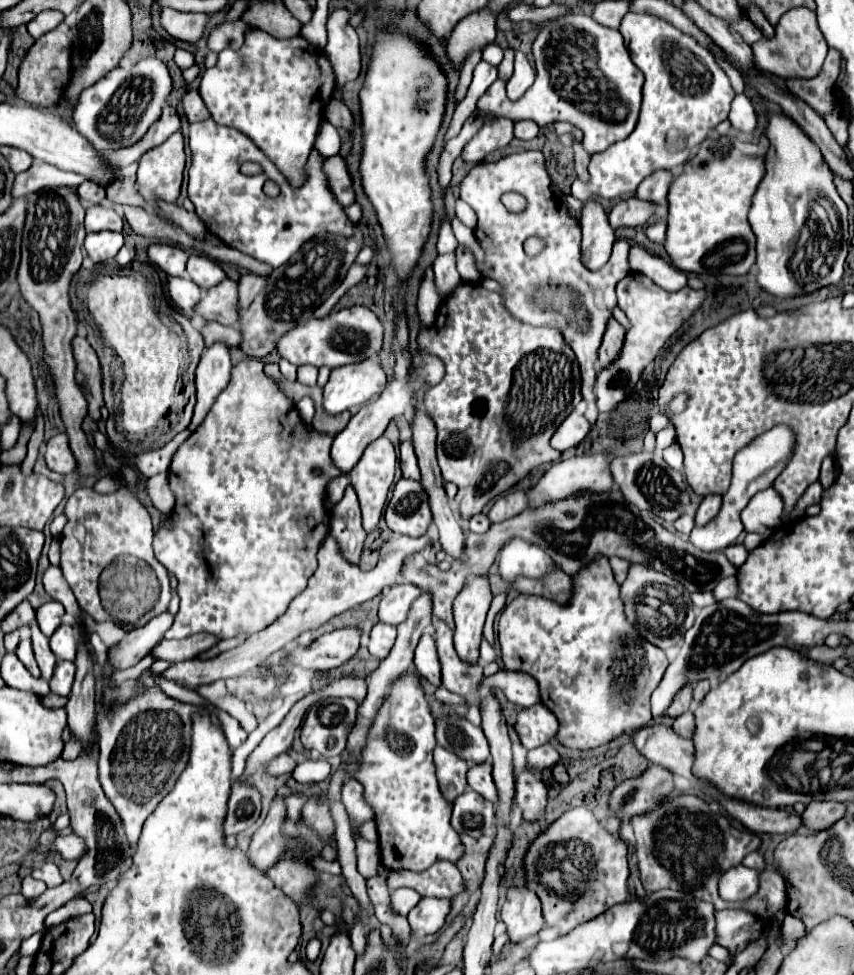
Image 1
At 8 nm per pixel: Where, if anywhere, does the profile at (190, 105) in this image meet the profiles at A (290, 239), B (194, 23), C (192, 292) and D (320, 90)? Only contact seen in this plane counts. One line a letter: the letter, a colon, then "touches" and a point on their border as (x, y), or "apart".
A: touches (200, 120)
B: apart
C: apart
D: touches (204, 103)

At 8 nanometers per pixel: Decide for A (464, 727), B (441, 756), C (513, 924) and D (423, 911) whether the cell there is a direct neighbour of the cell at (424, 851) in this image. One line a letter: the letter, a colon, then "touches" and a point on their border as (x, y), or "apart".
A: touches (434, 732)
B: touches (436, 778)
C: apart
D: apart

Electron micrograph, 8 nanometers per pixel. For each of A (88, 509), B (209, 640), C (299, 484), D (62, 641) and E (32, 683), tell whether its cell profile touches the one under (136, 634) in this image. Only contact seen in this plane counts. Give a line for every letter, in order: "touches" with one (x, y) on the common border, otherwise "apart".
A: touches (158, 613)
B: touches (157, 645)
C: touches (169, 627)
D: apart
E: apart

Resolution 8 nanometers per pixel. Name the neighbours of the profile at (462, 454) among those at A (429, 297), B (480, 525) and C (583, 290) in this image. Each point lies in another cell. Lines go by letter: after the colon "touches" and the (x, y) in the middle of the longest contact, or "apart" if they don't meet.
A: touches (435, 316)
B: touches (475, 515)
C: touches (550, 327)

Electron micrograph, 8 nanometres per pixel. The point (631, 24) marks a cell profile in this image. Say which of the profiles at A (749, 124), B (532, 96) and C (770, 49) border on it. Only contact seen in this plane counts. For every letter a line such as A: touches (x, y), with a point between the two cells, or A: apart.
A: touches (730, 106)
B: touches (634, 63)
C: apart

